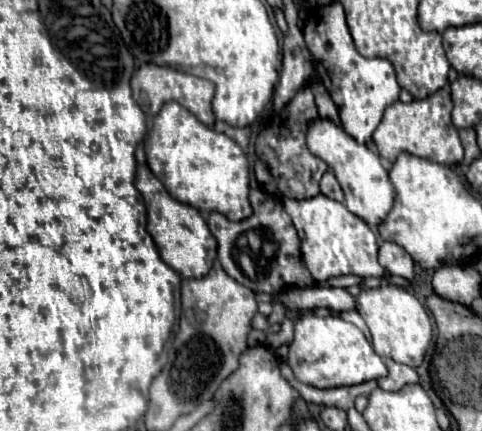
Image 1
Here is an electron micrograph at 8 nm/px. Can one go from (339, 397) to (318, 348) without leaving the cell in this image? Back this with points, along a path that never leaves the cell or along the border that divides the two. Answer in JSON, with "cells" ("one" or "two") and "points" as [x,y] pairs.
{"cells":"two","points":[[285,361],[291,367],[294,377],[299,382],[313,386],[313,388],[320,388],[321,390],[356,386],[369,380],[377,381]]}

